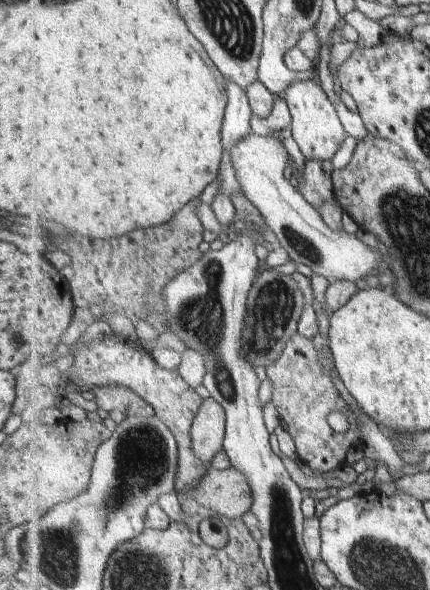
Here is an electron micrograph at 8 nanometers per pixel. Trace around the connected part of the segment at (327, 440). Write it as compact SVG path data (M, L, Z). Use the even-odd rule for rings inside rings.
M297 332L287 342L275 363L265 368L267 378L273 385L271 399L278 407L284 427L295 440L300 461L308 465L307 468L313 475L319 474L322 477L346 466L349 449L357 445L361 437L361 431L353 418L353 411L343 401L343 397L339 396L339 391L331 379L331 366L335 368L330 347L322 347L319 350L315 347L313 338ZM337 411L349 421L349 429L344 432L335 431L327 423L329 415Z

